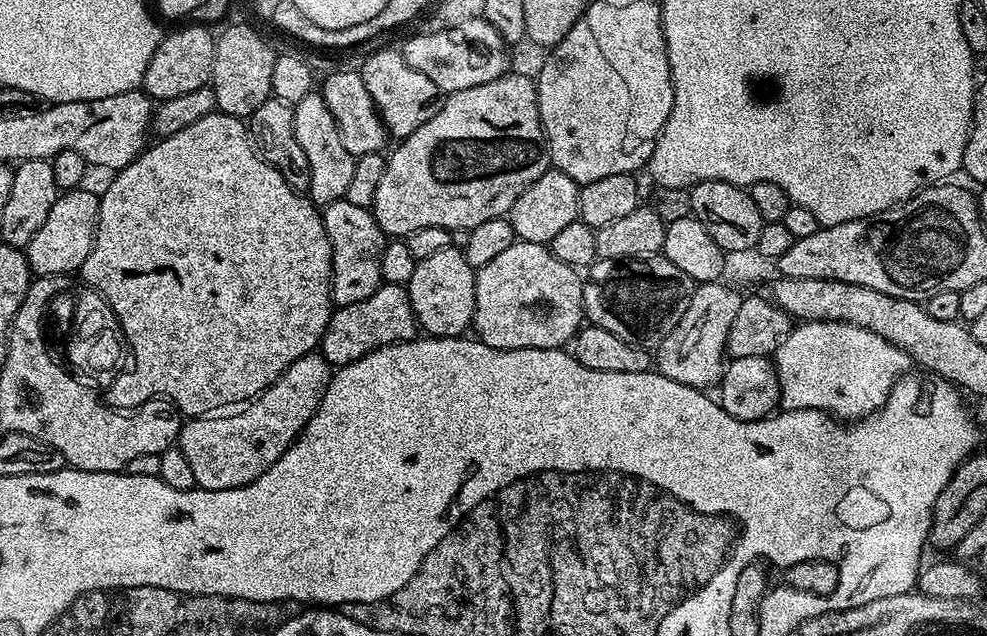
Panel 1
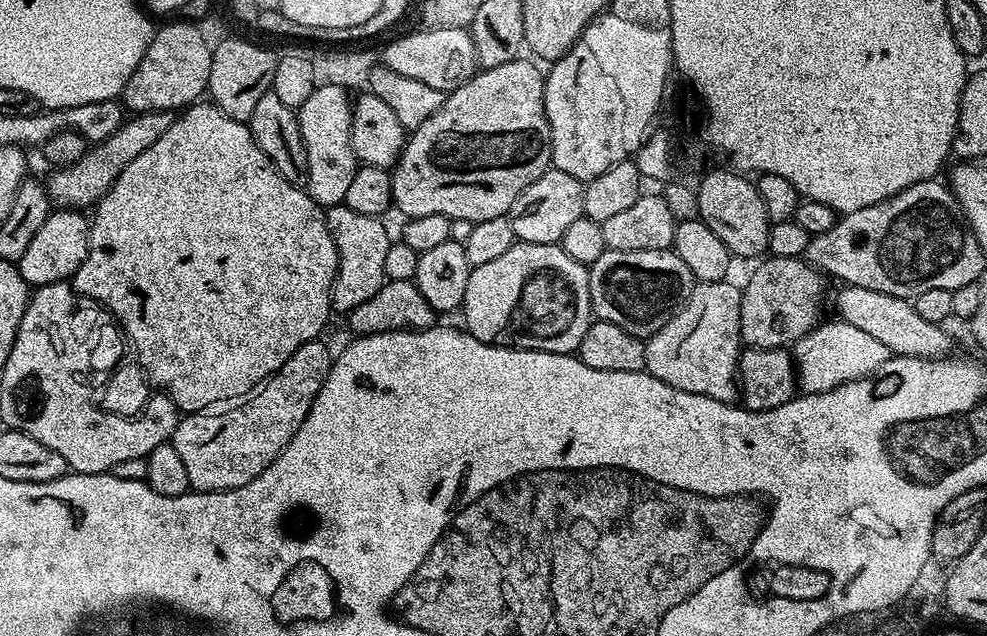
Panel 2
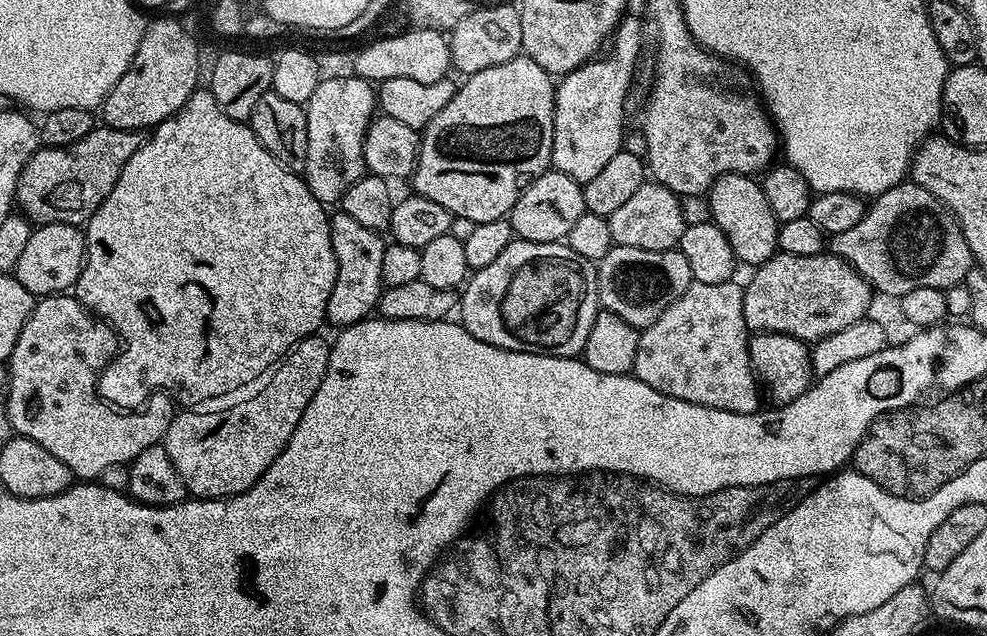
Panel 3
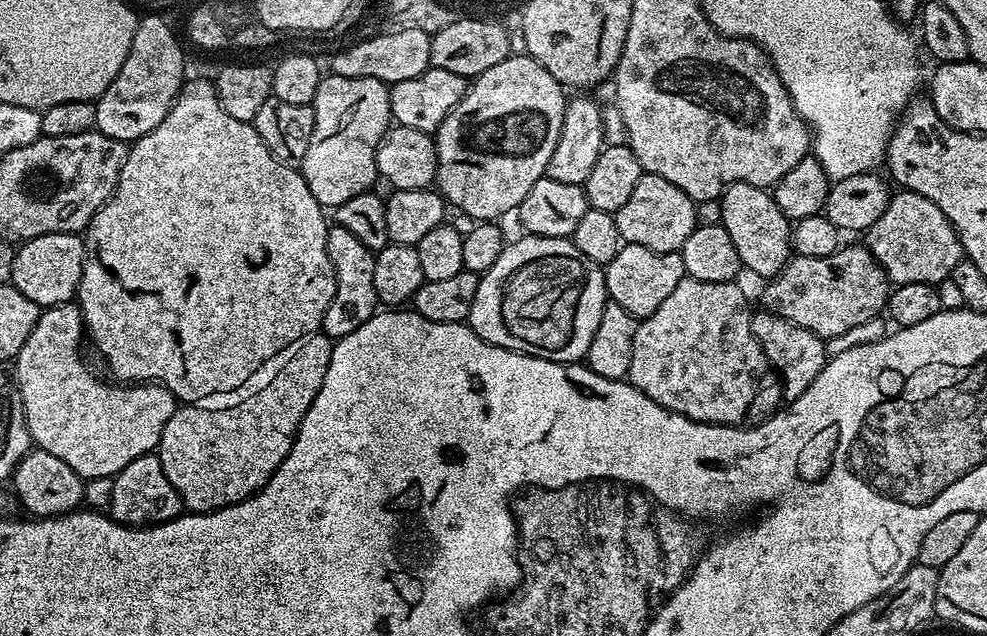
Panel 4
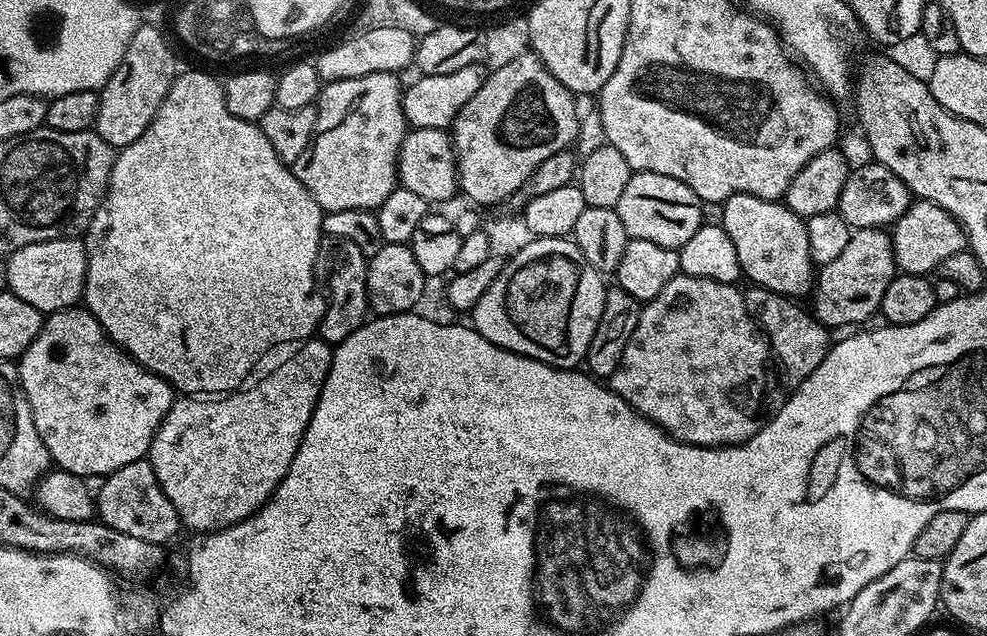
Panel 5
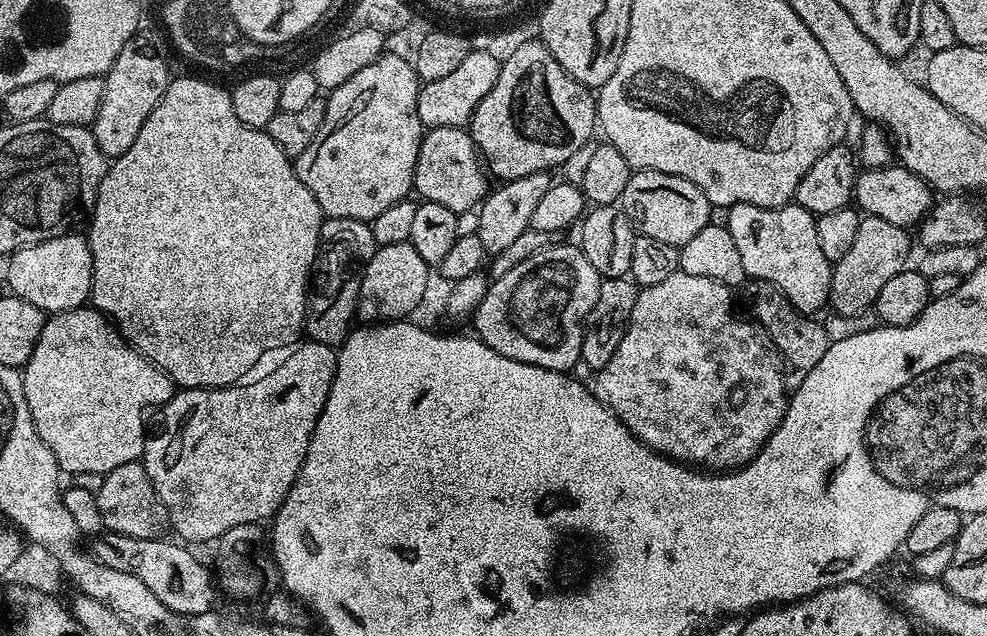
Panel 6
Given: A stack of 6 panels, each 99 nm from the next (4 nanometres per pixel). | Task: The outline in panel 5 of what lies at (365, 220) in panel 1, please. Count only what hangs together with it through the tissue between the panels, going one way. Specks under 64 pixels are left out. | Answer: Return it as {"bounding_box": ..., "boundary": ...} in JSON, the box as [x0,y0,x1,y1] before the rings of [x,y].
{"bounding_box":[316,235,370,346],"boundary":[[[321,235],[318,258],[316,259],[316,279],[326,293],[326,307],[318,329],[318,336],[327,344],[335,346],[342,343],[346,338],[350,338],[350,334],[354,334],[354,330],[361,328],[369,319],[370,305],[368,303],[368,287],[366,286],[368,262],[369,257],[364,256],[362,250],[358,250],[358,246],[354,246],[354,242],[346,242],[346,238]]]}

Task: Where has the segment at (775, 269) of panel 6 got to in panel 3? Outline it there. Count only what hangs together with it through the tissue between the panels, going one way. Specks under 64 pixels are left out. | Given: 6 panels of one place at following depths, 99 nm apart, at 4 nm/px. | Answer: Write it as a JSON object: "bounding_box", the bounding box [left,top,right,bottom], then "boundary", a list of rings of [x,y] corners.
{"bounding_box":[706,174,780,266],"boundary":[[[742,174],[719,176],[706,195],[712,211],[711,223],[719,226],[722,234],[726,234],[726,242],[730,242],[730,250],[734,250],[737,261],[741,265],[759,266],[776,255],[780,225],[774,218],[774,210],[770,210],[770,202],[766,202],[763,187],[754,181],[752,176]]]}

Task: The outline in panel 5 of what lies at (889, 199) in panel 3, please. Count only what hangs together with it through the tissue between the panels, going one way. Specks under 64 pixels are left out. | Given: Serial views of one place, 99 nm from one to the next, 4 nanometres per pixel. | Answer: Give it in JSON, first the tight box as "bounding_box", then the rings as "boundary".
{"bounding_box":[890,199,966,276],"boundary":[[[917,199],[909,204],[906,214],[902,214],[902,218],[891,225],[890,235],[897,269],[909,276],[935,273],[940,264],[950,258],[950,254],[958,254],[966,248],[964,229],[959,222],[946,210],[942,210],[942,206],[931,204],[928,200]]]}

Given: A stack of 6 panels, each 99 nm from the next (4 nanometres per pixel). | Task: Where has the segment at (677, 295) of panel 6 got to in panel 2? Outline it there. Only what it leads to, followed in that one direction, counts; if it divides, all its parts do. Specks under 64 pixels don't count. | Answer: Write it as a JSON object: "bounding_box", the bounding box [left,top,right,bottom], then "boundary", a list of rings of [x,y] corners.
{"bounding_box":[645,279,741,404],"boundary":[[[727,279],[709,284],[697,283],[688,299],[669,315],[653,336],[647,337],[645,369],[654,378],[686,390],[686,394],[702,394],[723,404],[733,403],[738,396],[736,368],[740,364],[741,289]]]}

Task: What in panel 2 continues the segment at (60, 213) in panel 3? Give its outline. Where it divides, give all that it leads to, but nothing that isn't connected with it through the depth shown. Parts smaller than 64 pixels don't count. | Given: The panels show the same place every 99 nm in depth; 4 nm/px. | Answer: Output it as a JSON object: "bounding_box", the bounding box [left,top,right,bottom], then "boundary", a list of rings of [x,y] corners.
{"bounding_box":[46,112,174,210],"boundary":[[[141,112],[125,119],[121,126],[110,138],[106,138],[102,143],[89,147],[81,160],[74,162],[74,166],[57,168],[51,174],[52,177],[46,180],[48,199],[60,210],[88,210],[95,206],[114,186],[118,174],[142,154],[142,150],[147,150],[149,146],[154,146],[166,130],[170,130],[174,119],[171,112]]]}

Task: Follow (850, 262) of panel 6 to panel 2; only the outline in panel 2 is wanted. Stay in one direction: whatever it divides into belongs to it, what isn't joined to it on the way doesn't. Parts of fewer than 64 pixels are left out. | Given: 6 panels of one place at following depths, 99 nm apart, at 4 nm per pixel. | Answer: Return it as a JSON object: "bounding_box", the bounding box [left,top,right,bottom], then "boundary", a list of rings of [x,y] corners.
{"bounding_box":[740,255,825,348],"boundary":[[[769,255],[761,259],[752,272],[752,277],[742,284],[740,294],[740,338],[750,348],[788,348],[802,339],[811,328],[821,323],[820,307],[824,304],[825,277],[817,272],[807,259],[778,258]]]}

